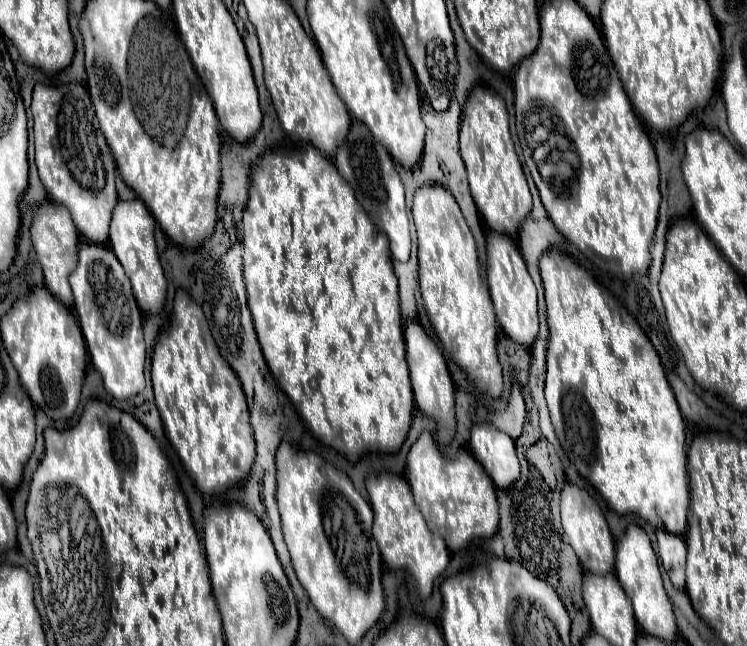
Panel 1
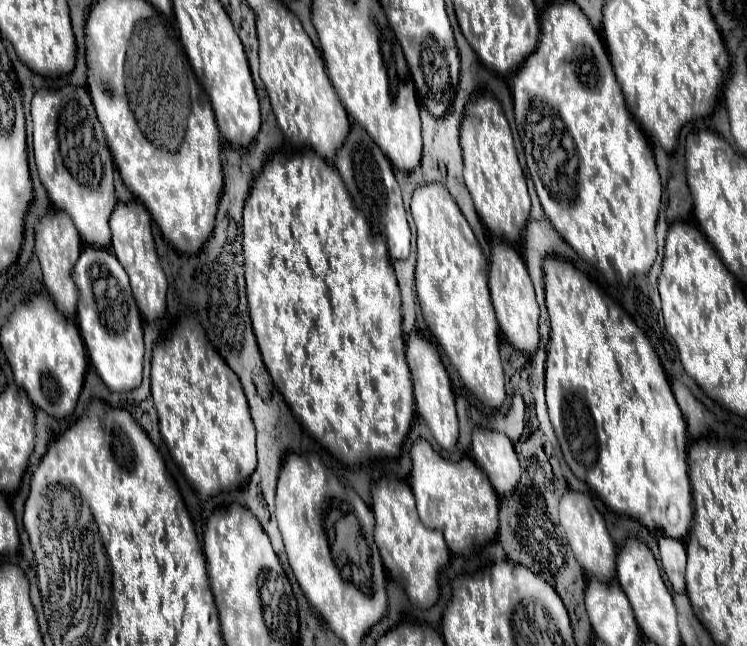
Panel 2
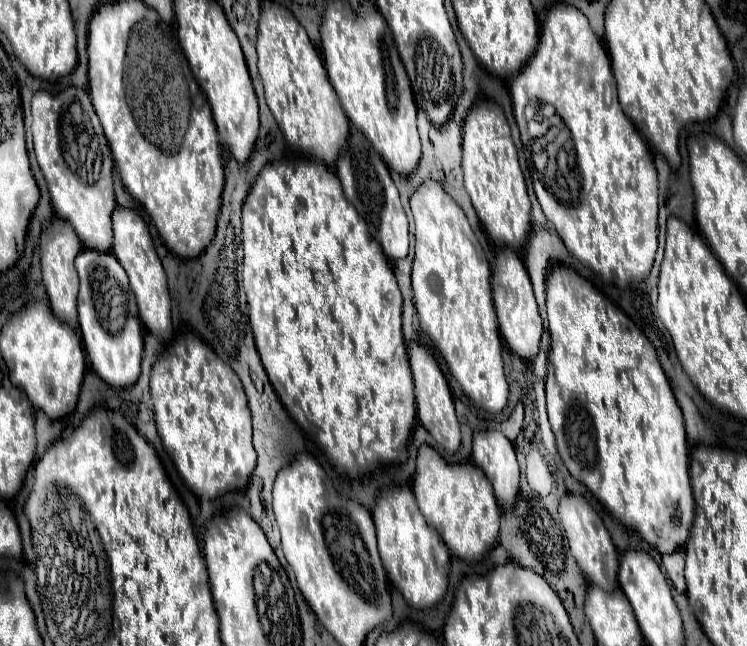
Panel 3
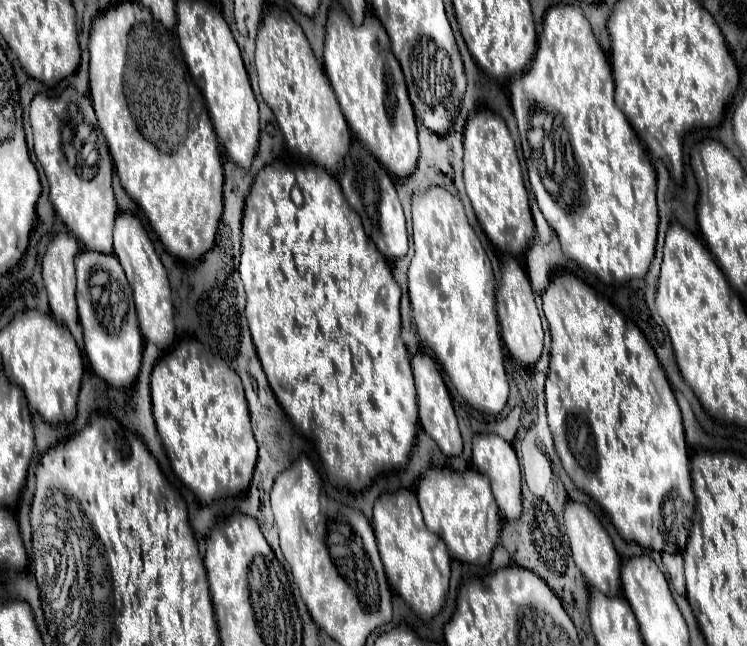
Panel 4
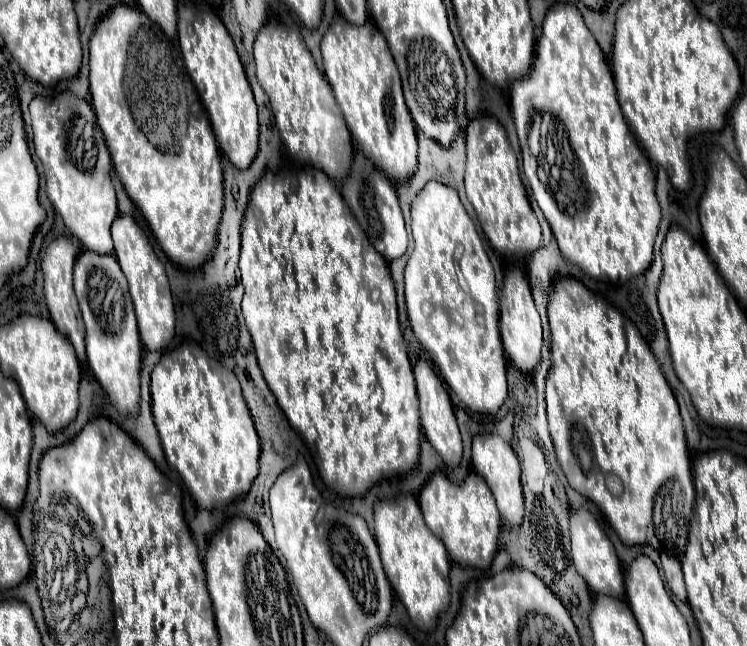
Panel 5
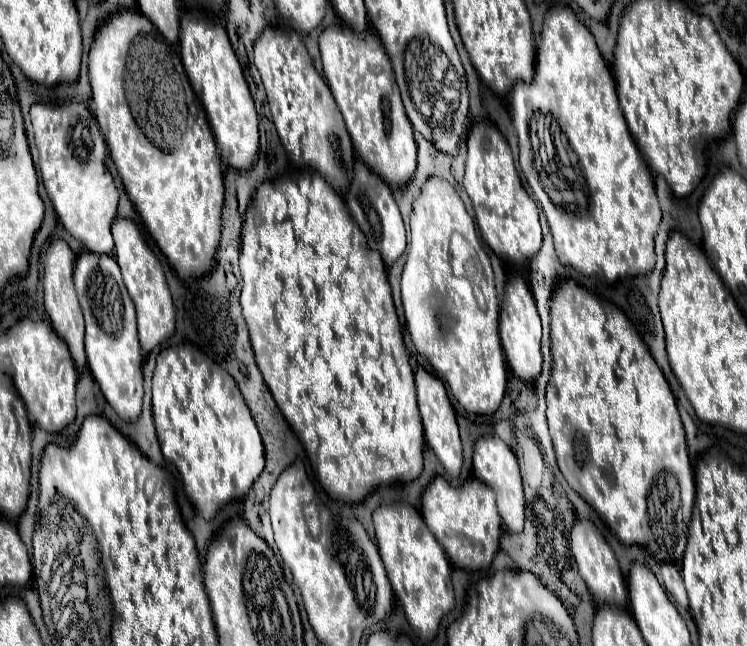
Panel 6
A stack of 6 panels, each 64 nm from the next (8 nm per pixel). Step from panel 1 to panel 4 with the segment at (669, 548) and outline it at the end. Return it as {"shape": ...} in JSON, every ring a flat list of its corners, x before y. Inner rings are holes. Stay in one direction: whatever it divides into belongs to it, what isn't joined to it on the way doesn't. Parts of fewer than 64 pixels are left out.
{"shape":[[662,554,662,562,666,566,668,578,674,586,674,590,684,596,686,594,686,584,684,584,684,560,680,554]]}

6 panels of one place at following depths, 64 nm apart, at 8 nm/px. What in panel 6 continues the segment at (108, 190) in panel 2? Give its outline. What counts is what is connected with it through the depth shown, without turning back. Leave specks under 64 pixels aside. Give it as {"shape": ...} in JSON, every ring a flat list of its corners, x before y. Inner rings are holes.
{"shape":[[34,104,30,108,34,140,40,152,44,188,64,228,90,252,112,254,110,224,116,218,118,190,106,166,106,144,96,120,82,104]]}

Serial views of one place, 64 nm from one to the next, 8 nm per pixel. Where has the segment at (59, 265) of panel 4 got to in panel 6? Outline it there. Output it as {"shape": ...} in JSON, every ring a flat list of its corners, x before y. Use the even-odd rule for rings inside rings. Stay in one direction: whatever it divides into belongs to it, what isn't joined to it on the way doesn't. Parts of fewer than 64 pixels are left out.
{"shape":[[56,240,52,242,52,246,48,248,46,260,44,260,44,308,50,316,50,324,54,328,54,332,66,342,74,366,78,372,86,370,86,354,84,354,84,318,82,318,82,310,76,298,76,290,74,290,74,282,72,282,72,270,74,270,74,252,70,250,70,246,64,240]]}

